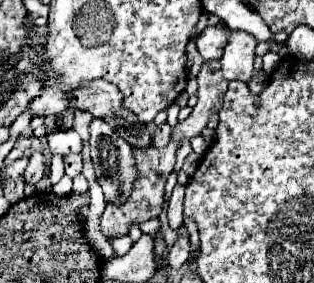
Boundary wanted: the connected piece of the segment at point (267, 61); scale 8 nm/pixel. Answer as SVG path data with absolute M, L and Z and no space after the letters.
M267 52L263 57L263 70L268 74L271 75L278 69L280 63L282 62L281 58L278 54L273 52Z

